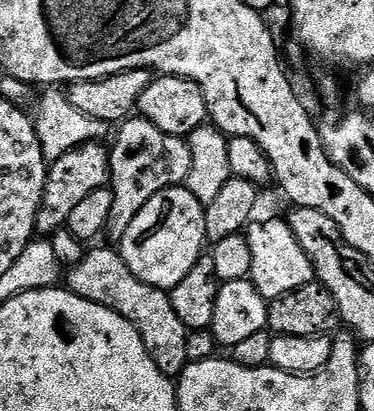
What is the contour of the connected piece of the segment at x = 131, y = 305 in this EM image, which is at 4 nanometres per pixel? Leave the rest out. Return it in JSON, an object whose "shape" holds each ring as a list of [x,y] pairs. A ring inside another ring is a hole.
{"shape":[[[99,247],[96,251],[88,250],[82,261],[70,268],[65,275],[66,286],[75,295],[85,297],[85,301],[93,301],[97,305],[105,305],[113,309],[121,317],[125,317],[135,326],[137,333],[145,341],[157,369],[168,377],[177,377],[186,369],[187,327],[173,310],[173,301],[168,292],[160,287],[149,285],[138,279],[125,265],[118,250]]]}

